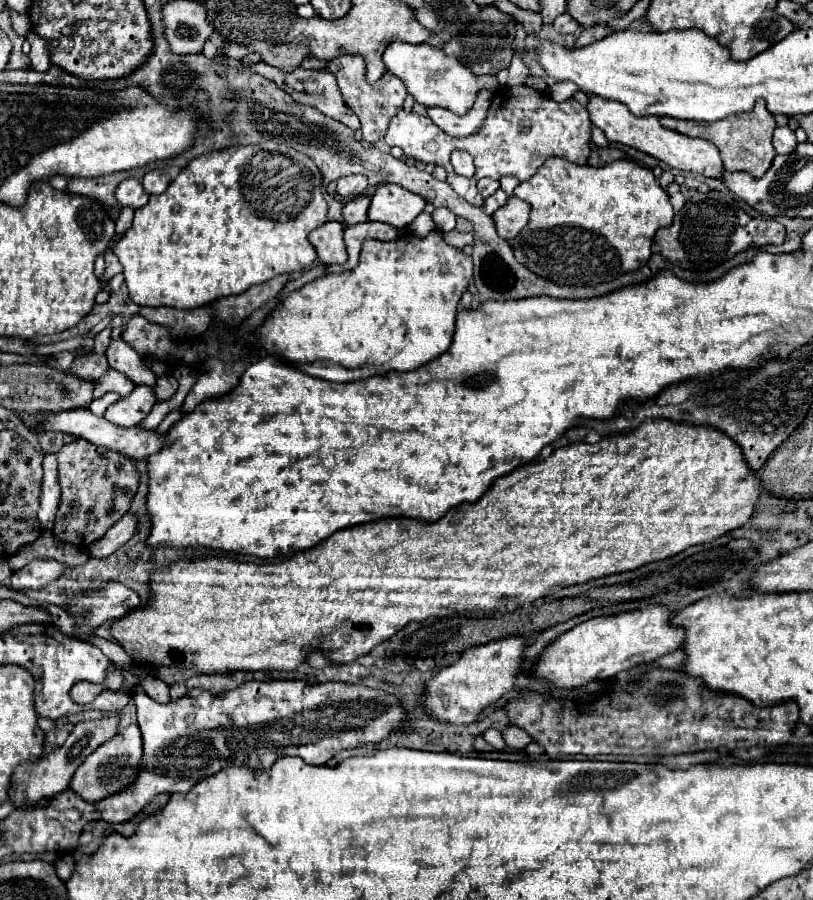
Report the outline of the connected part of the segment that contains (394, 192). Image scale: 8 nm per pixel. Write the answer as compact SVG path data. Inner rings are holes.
M379 185L371 197L367 217L389 223L397 229L407 227L425 207L425 199L397 185Z

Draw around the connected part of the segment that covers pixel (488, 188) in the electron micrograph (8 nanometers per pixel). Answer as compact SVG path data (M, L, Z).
M479 179L477 189L479 189L479 193L483 197L489 197L489 195L493 195L499 189L499 181L495 181L495 179Z

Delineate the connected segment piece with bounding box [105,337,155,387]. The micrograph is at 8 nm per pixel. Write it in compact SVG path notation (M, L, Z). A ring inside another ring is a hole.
M121 337L111 341L105 355L111 369L117 369L127 377L133 377L135 383L145 383L149 387L155 387L155 375L147 369L143 357L131 345L127 345Z

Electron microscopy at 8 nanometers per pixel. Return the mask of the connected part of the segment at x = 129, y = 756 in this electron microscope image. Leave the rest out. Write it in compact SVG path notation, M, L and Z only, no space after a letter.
M129 725L123 731L119 731L113 739L99 745L75 771L69 789L75 791L81 799L87 799L87 803L95 803L99 799L105 799L107 795L115 795L131 787L131 783L139 775L139 765L143 759L143 741L137 725Z

